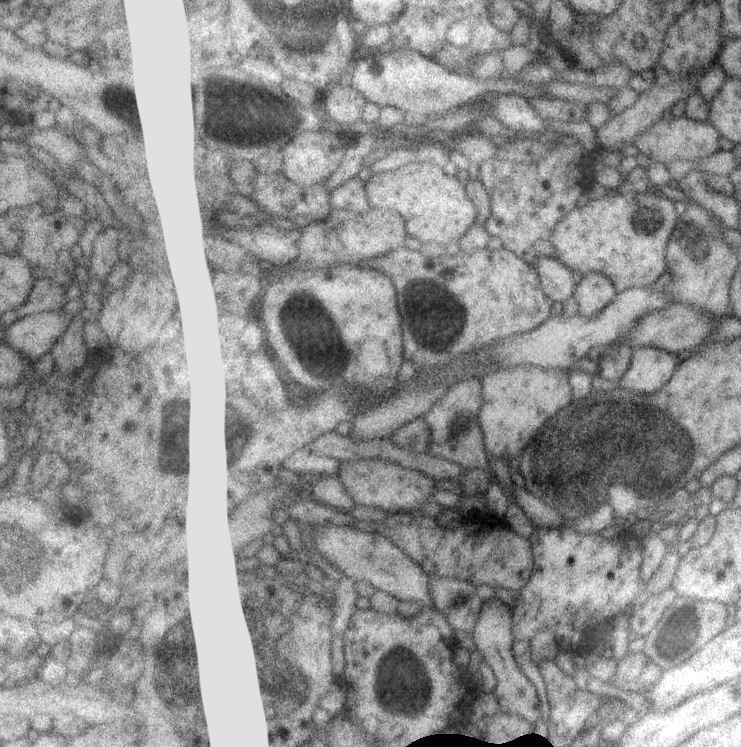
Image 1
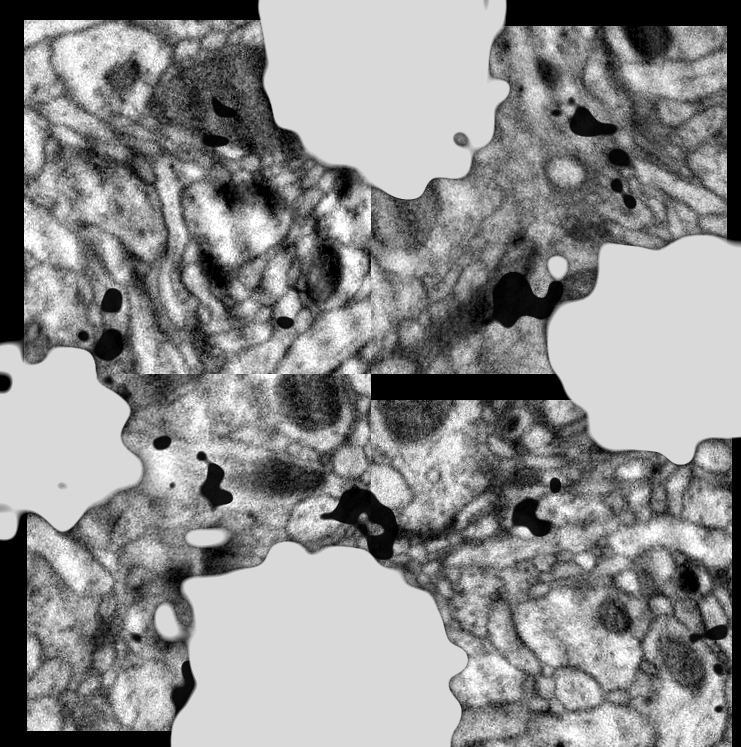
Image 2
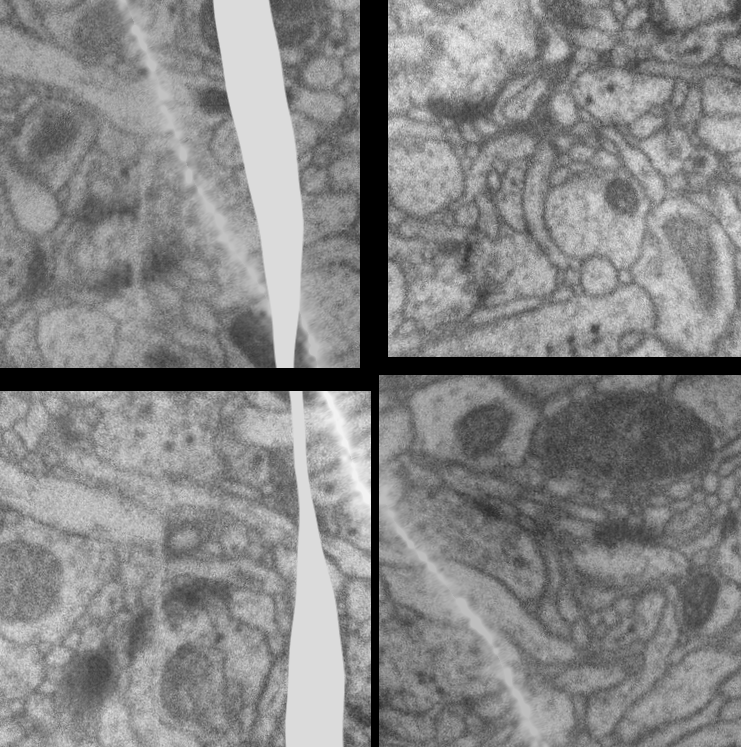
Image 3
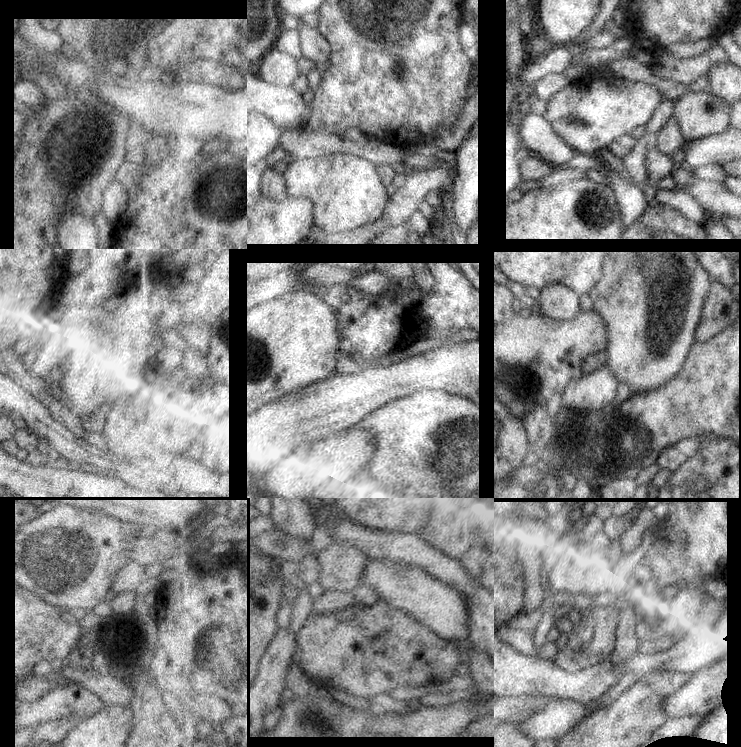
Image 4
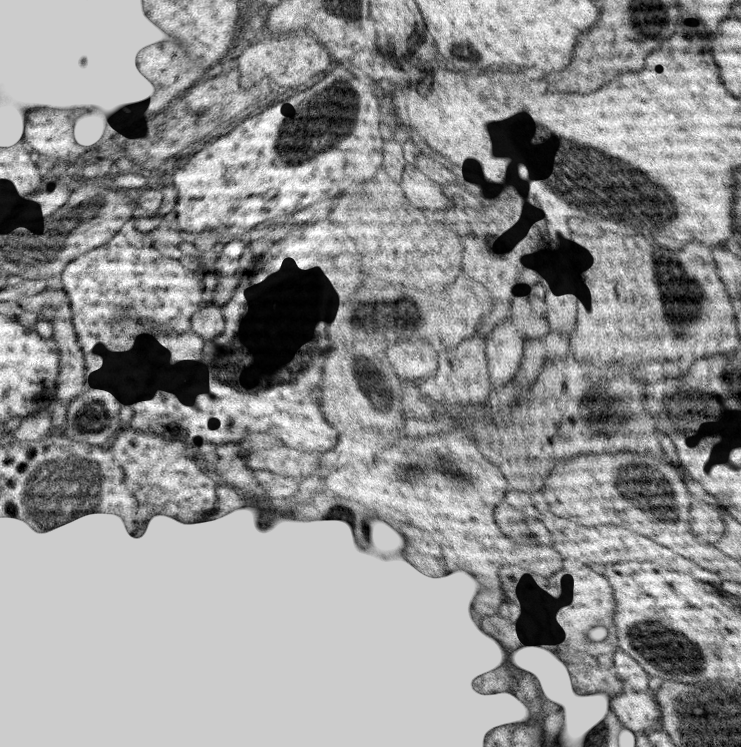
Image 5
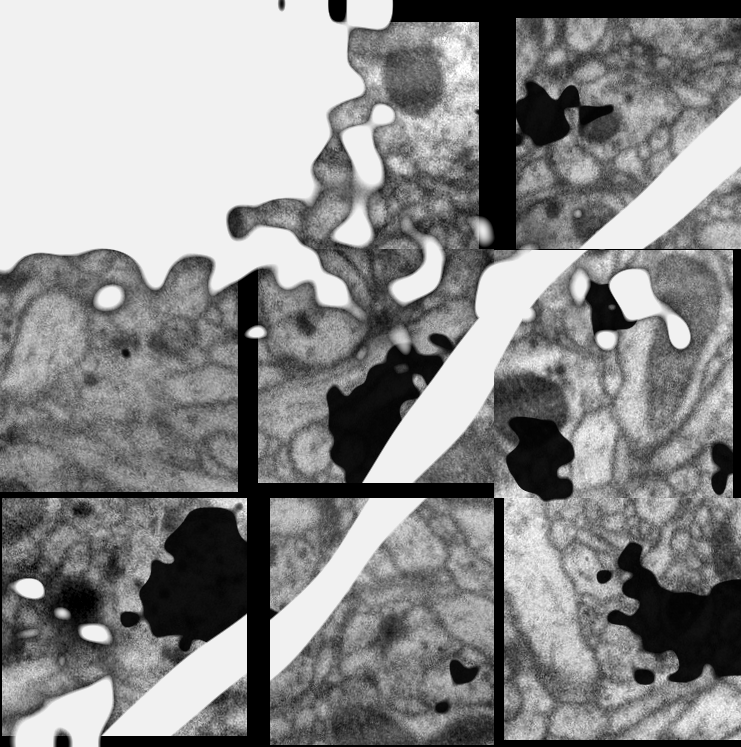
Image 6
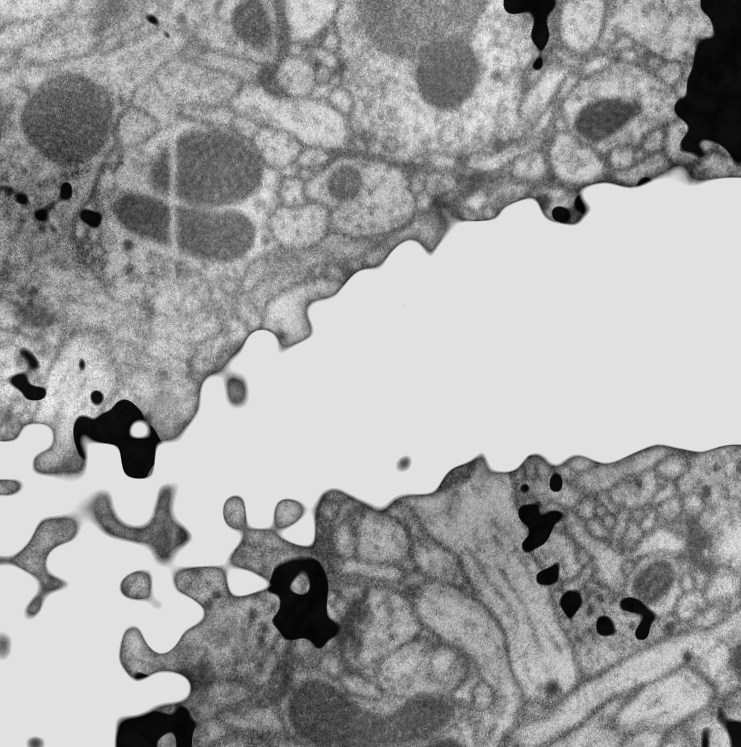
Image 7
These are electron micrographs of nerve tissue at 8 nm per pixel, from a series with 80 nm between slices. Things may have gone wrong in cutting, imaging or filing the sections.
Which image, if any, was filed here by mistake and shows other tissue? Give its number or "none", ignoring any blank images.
5

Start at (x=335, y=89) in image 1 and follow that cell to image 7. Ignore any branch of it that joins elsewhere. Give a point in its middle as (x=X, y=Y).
(x=297, y=77)

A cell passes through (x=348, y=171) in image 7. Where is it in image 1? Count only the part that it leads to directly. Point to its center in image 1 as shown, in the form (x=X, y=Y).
(x=438, y=208)

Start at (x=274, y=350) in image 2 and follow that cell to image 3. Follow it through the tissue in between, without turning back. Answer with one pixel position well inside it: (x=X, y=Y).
(x=606, y=710)

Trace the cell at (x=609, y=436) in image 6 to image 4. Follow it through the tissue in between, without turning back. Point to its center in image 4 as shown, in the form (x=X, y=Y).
(x=589, y=393)

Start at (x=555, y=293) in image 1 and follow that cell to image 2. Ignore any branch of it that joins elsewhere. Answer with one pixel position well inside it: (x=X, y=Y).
(x=505, y=637)

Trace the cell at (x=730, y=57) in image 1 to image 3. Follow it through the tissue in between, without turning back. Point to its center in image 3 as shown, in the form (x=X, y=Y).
(x=739, y=52)

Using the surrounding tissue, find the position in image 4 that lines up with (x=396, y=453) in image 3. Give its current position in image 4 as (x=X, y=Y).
(x=364, y=465)

